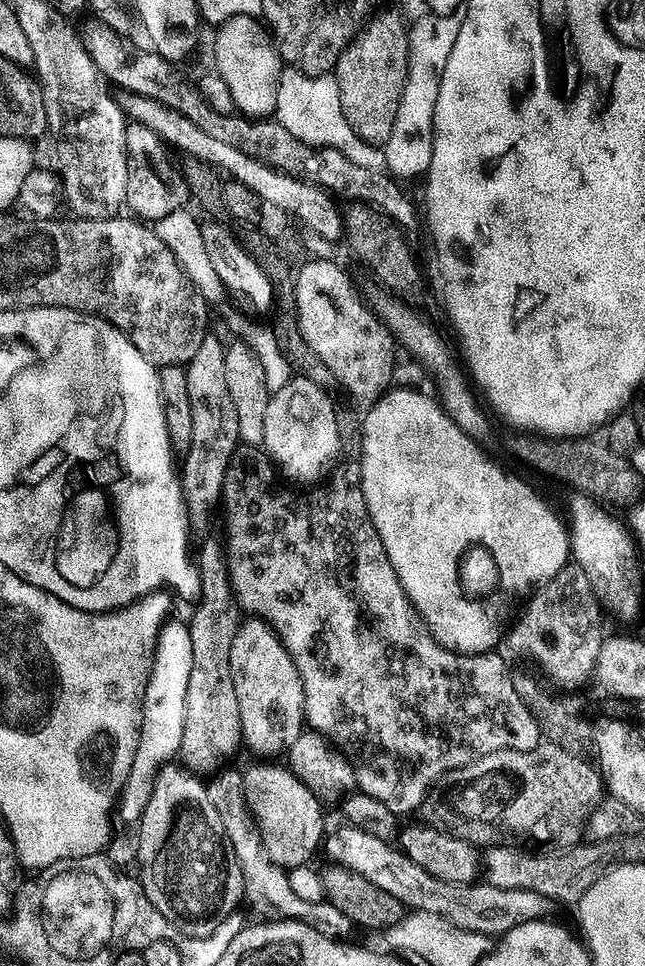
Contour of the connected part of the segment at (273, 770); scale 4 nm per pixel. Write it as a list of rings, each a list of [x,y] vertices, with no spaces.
[[[256,762],[253,768],[243,769],[244,802],[264,843],[268,859],[282,869],[308,864],[321,847],[326,836],[321,801],[287,766],[279,768],[276,762]]]

